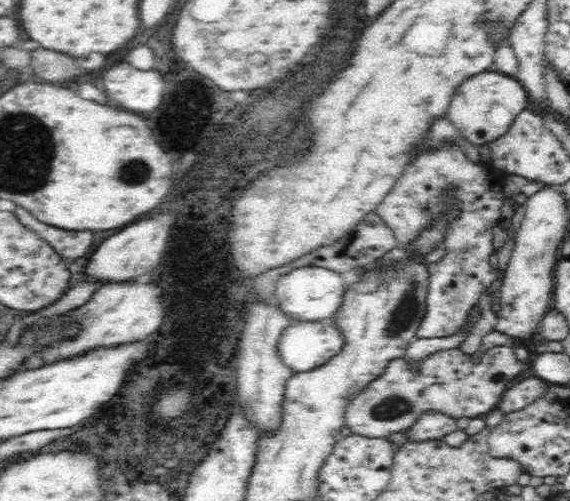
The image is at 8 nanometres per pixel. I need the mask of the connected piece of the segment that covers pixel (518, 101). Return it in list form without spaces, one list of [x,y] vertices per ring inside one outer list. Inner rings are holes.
[[[491,68],[469,77],[457,87],[446,116],[458,128],[462,137],[466,137],[474,145],[482,145],[504,135],[516,116],[529,103],[528,93],[522,84],[513,76],[504,75]]]

